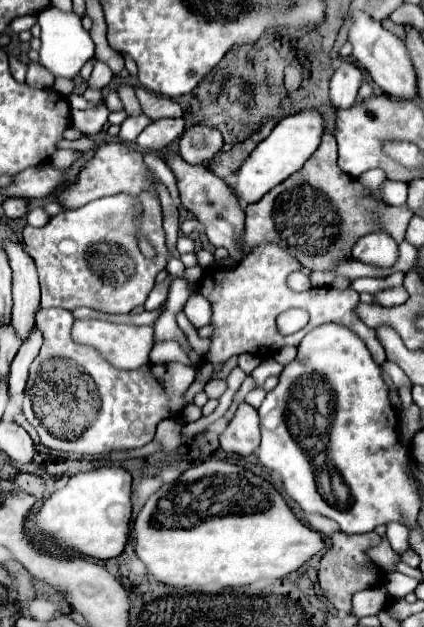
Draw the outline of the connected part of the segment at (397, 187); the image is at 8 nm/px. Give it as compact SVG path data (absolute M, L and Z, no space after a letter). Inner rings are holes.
M387 180L383 184L383 198L389 202L389 204L395 204L395 206L403 206L407 202L407 182L391 182Z

